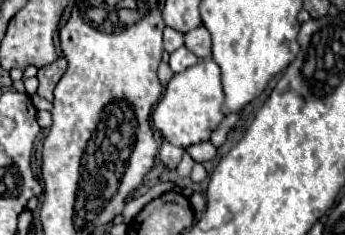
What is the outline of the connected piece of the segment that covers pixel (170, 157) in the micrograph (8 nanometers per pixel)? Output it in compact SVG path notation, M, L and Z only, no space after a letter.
M163 142L163 144L161 144L161 150L159 150L159 160L161 160L169 170L175 170L177 164L181 162L183 152L185 152L183 148L171 146L169 142Z

